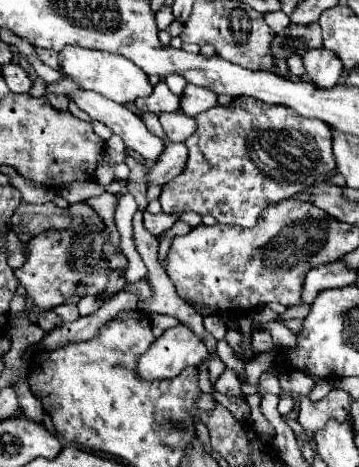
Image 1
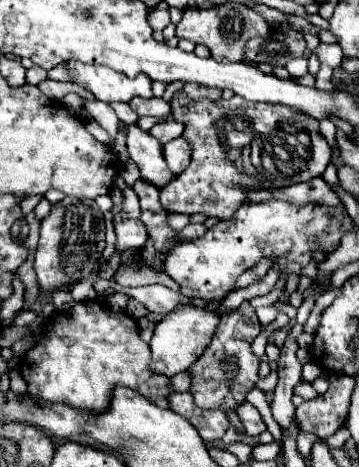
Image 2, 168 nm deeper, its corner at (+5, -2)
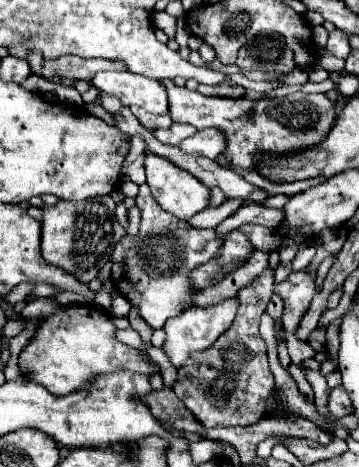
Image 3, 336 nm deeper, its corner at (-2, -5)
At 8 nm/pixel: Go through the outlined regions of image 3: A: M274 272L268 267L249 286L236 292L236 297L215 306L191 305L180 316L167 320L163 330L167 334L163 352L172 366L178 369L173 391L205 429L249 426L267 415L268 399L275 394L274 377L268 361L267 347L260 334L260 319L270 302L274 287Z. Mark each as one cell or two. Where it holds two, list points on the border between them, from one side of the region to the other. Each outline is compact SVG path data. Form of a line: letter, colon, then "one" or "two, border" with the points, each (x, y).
A: two, border (236, 297), (238, 306), (230, 326), (210, 346), (202, 351), (193, 352), (178, 369)

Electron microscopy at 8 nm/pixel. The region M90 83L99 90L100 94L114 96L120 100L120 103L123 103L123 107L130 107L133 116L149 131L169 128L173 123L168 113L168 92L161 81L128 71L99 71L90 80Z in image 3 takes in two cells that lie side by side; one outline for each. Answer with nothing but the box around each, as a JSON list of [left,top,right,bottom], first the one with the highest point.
[[91,71,168,115],[130,107,173,131]]

